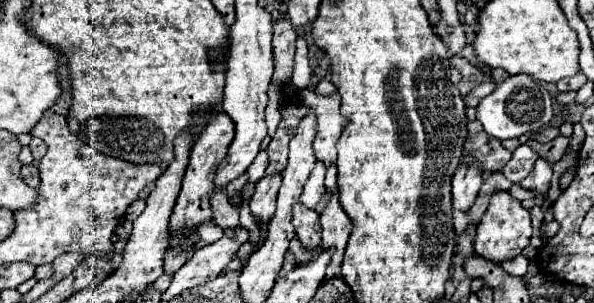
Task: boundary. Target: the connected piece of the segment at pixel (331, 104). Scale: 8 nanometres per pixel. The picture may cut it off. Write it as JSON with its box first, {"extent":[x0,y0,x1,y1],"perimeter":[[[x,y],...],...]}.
{"extent":[300,90,348,168],"perimeter":[[[314,90],[300,92],[302,104],[310,106],[318,118],[316,124],[316,138],[314,138],[314,156],[326,168],[336,162],[336,142],[348,124],[348,120],[340,112],[340,94],[334,92],[332,96],[320,96]]]}

